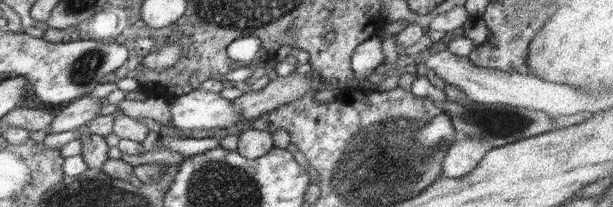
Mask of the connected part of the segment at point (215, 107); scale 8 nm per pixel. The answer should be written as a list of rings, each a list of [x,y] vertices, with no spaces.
[[[201,88],[179,96],[170,114],[172,125],[179,129],[225,129],[242,120],[231,101]]]

